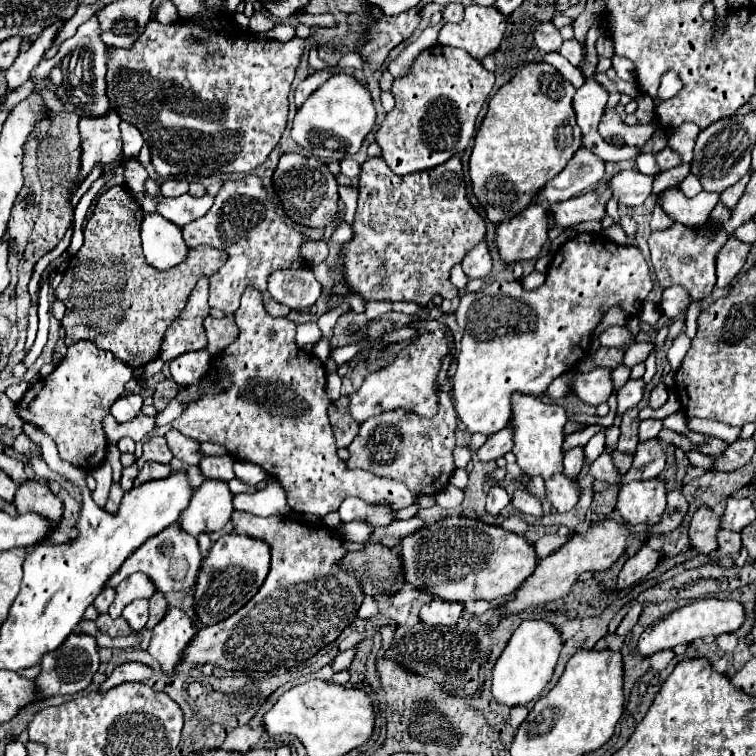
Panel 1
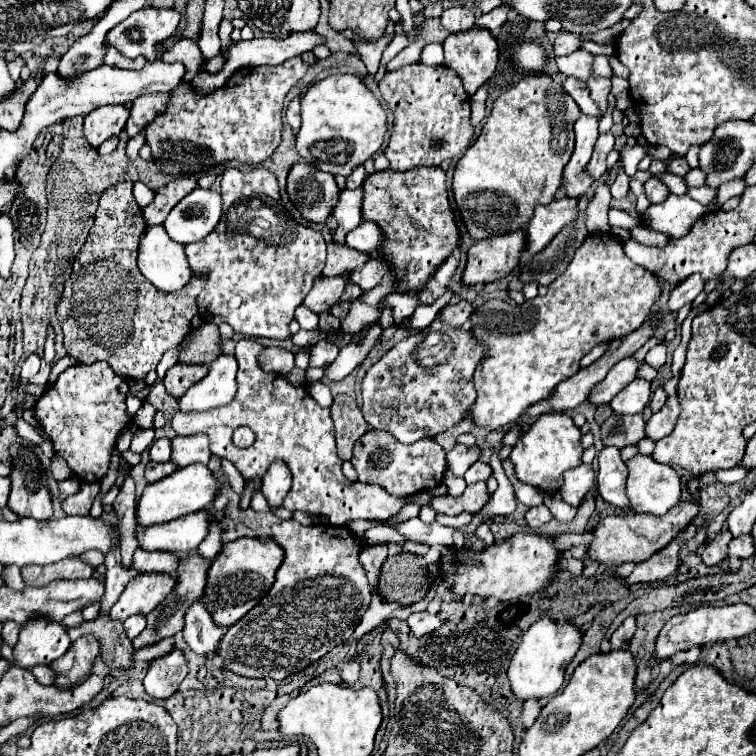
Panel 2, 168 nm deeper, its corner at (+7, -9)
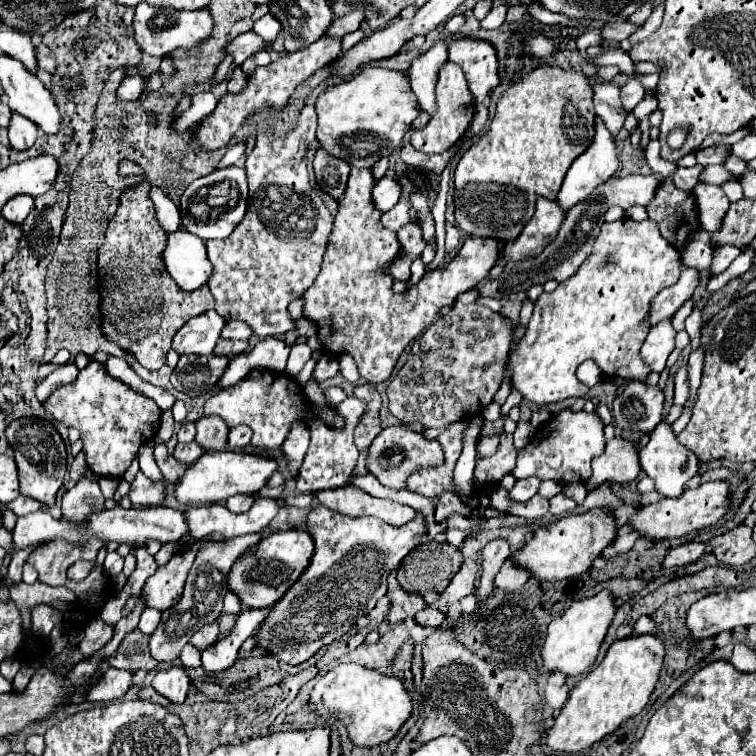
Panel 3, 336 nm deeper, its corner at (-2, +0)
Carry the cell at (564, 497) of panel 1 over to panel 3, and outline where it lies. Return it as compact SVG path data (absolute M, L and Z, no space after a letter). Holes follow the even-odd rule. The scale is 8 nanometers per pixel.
M615 437L607 441L607 449L601 457L593 459L593 477L589 483L601 485L605 481L629 483L635 481L641 471L637 445L631 439Z

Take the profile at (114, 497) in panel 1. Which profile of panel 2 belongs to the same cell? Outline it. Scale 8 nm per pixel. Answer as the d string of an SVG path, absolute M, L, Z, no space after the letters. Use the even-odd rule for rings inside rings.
M112 548L106 554L104 566L106 566L106 592L104 592L104 598L100 600L100 610L108 612L114 606L114 602L118 600L118 596L122 594L124 586L128 584L128 580L134 578L140 572L132 572L132 570L124 568L120 564L120 552L118 552L118 548Z

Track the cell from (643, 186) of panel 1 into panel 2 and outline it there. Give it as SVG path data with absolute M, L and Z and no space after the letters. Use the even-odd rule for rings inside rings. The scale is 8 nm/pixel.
M652 176L652 178L648 178L648 180L644 182L644 194L646 194L646 198L648 198L652 204L658 204L658 202L664 202L670 192L666 190L666 186L664 186L658 178Z

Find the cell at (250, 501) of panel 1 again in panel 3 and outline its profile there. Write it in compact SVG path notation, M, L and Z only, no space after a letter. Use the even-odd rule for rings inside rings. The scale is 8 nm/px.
M297 421L291 425L291 431L283 443L283 453L285 453L291 473L299 471L307 447L309 447L309 427L305 427L305 423Z

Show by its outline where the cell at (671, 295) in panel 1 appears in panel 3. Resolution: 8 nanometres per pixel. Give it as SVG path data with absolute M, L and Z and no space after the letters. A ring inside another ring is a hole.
M721 247L721 249L717 249L715 251L715 255L713 255L713 265L711 265L711 273L713 275L717 275L717 273L721 273L721 271L725 271L727 267L729 267L729 263L737 257L741 253L741 249L739 247Z

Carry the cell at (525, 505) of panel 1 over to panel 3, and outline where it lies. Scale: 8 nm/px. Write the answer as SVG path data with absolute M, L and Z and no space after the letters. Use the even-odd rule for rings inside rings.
M555 495L553 499L549 499L549 503L551 503L551 507L549 507L549 513L551 515L565 515L565 513L571 513L575 507L577 507L577 503L575 503L575 499L571 499L571 497L567 497L567 495Z

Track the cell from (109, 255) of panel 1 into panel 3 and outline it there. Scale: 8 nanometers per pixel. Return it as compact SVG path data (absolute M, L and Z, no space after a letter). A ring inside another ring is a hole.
M139 183L133 189L127 189L121 195L121 205L115 213L115 217L109 223L105 241L99 249L99 291L101 291L101 313L103 313L103 333L107 339L129 351L137 357L137 361L145 369L159 369L165 365L167 351L171 349L173 335L177 329L181 329L191 317L201 315L203 311L209 311L215 303L213 295L209 293L209 287L201 287L193 293L185 293L177 287L177 283L171 279L171 275L165 269L163 261L163 249L165 249L165 231L161 229L157 217L155 217L155 205L149 197L149 183Z

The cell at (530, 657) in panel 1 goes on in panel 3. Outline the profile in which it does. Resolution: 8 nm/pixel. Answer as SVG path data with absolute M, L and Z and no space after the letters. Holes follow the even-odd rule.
M609 589L599 591L597 595L589 599L575 601L565 615L553 619L547 629L547 639L543 645L543 663L547 671L561 671L565 675L581 675L587 671L599 653L599 647L607 635L609 625L613 623L613 617L617 613L615 597Z

